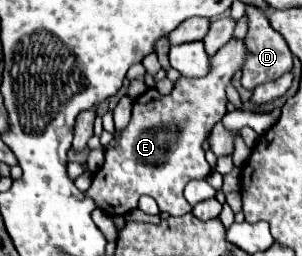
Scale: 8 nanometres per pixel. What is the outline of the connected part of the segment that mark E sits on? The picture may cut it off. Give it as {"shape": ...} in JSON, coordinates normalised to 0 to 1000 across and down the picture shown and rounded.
{"shape":[[[765,152],[705,215],[705,270],[679,301],[599,301],[560,371],[533,371],[500,340],[447,387],[427,488],[401,512],[394,559],[348,590],[348,645],[308,684],[308,723],[288,746],[328,816],[348,816],[374,848],[414,840],[454,816],[467,762],[507,770],[526,816],[560,840],[613,840],[639,816],[606,770],[606,738],[632,699],[679,699],[692,676],[672,543],[692,496],[725,480],[752,441],[745,340],[772,285],[798,270],[811,215],[811,168]]]}

